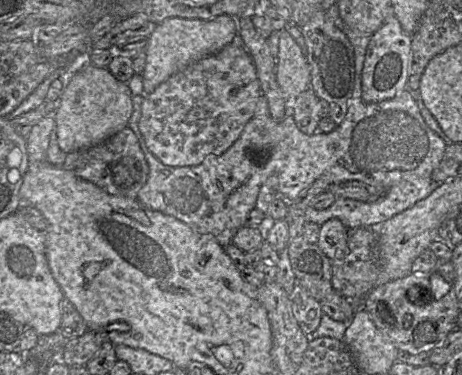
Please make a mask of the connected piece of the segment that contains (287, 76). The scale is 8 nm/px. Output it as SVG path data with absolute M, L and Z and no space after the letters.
M286 28L278 31L279 49L276 56L276 80L285 101L294 100L310 88L310 67L301 48Z

